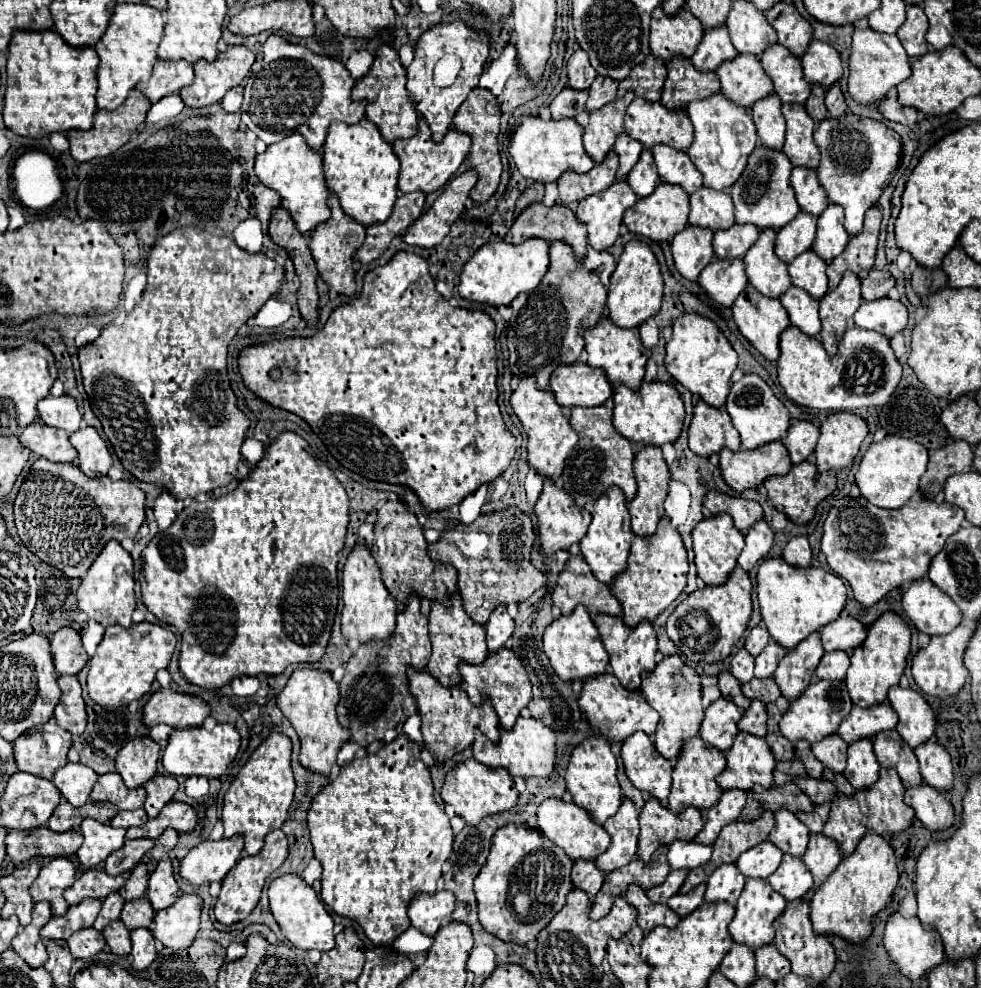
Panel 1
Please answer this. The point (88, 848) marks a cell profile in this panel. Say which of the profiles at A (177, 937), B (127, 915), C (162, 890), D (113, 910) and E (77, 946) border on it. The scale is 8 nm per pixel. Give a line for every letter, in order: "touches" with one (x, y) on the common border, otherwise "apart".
A: apart
B: apart
C: apart
D: apart
E: apart

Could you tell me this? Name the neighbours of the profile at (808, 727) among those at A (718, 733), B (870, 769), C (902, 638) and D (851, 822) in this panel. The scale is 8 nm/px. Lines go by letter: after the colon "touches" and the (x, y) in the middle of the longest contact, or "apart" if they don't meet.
A: apart
B: apart
C: touches (848, 693)
D: apart

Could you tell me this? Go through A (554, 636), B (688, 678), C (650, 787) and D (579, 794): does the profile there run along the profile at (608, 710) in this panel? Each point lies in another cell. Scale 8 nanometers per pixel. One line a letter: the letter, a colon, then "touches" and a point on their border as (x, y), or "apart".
A: touches (595, 677)
B: touches (653, 710)
C: touches (636, 732)
D: touches (604, 736)

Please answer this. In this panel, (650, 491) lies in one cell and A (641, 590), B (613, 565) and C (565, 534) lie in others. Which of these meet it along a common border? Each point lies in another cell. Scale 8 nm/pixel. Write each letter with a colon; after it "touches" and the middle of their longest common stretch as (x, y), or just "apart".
A: touches (653, 533)
B: touches (630, 519)
C: apart

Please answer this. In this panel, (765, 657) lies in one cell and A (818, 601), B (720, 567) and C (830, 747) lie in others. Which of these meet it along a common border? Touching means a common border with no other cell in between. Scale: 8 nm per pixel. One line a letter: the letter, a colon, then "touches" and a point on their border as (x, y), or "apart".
A: touches (778, 645)
B: apart
C: apart

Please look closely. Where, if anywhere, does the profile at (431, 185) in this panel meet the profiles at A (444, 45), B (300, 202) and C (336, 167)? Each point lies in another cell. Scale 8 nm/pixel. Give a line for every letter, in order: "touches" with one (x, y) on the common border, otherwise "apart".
A: touches (431, 133)
B: apart
C: touches (398, 168)

